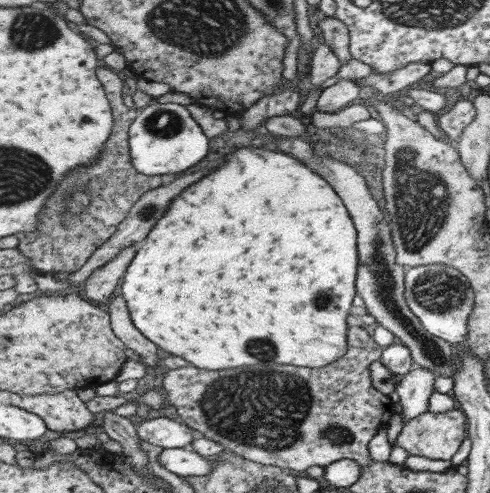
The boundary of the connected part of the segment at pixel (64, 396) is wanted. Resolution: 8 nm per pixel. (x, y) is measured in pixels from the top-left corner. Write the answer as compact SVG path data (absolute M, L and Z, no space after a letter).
M77 389L37 396L11 392L11 405L38 413L53 432L84 431L95 422L95 413L77 396Z

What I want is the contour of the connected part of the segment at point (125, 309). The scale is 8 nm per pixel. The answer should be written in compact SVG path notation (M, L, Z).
M121 296L113 297L109 302L109 313L111 313L111 325L115 335L123 340L125 344L137 355L141 356L140 362L145 368L153 368L159 363L159 348L152 340L145 337L137 327L130 314L127 300Z

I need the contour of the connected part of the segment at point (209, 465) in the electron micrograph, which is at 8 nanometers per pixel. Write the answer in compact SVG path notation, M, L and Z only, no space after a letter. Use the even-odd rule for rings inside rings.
M191 448L163 449L158 462L165 469L182 477L205 476L213 470L213 461Z

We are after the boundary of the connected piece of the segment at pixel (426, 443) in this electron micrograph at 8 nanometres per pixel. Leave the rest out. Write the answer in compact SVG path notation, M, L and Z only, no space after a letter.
M455 407L447 412L425 411L403 424L393 446L399 446L411 456L422 456L429 460L448 461L466 438L466 416Z

